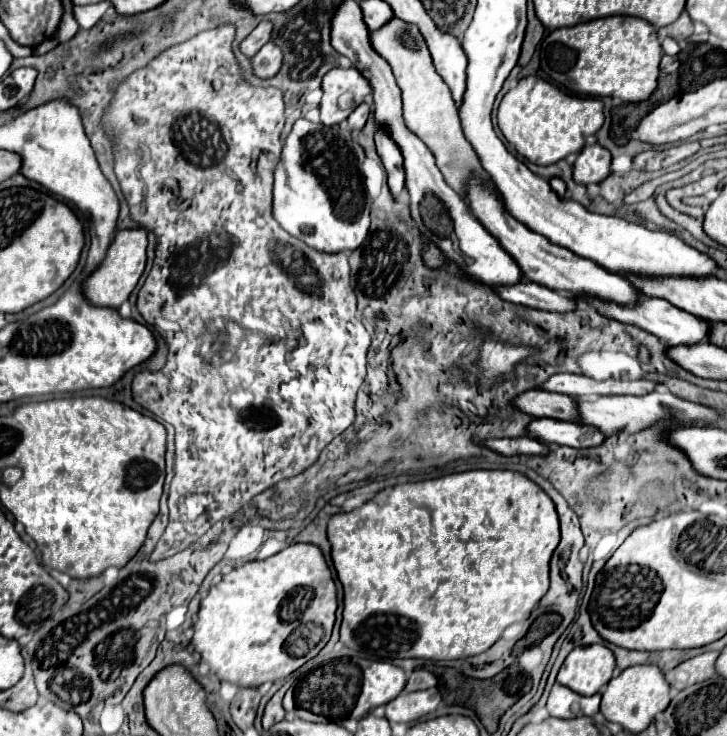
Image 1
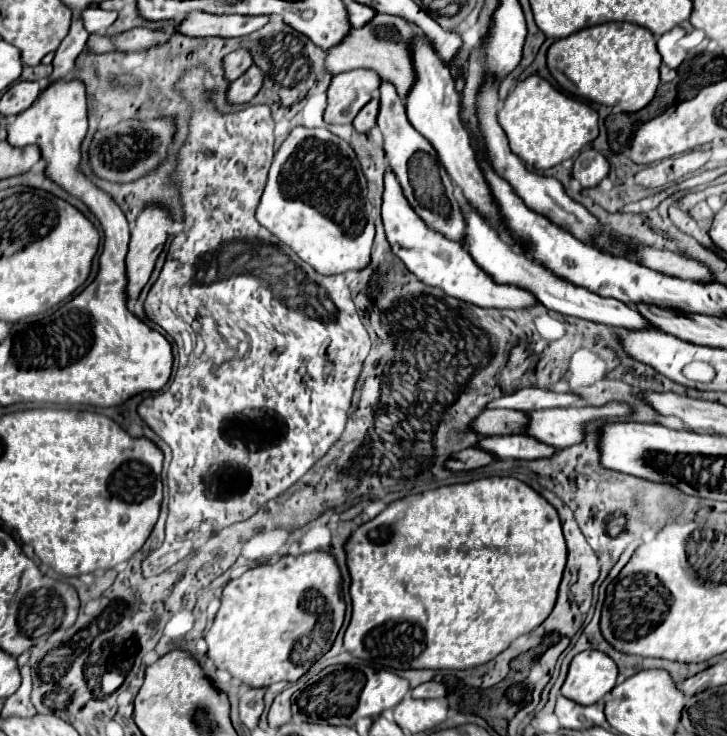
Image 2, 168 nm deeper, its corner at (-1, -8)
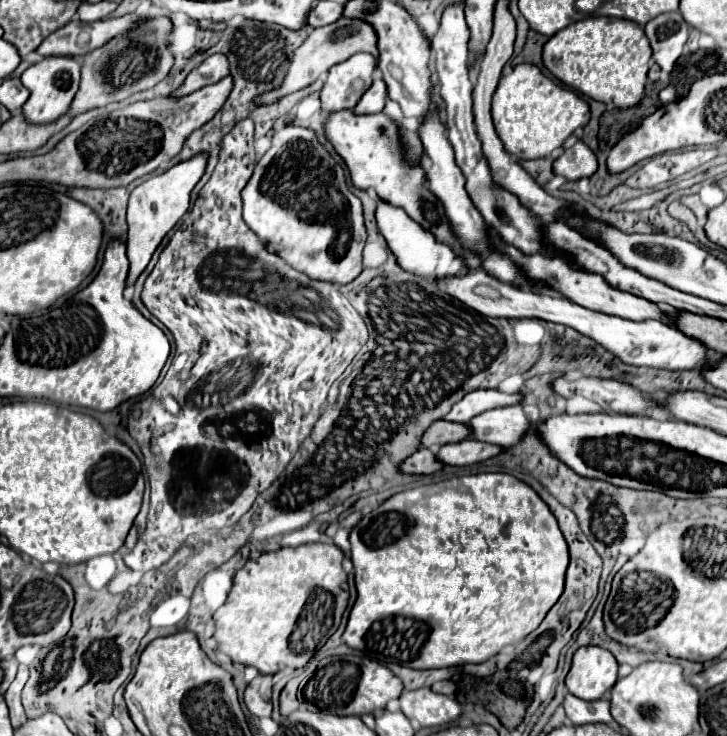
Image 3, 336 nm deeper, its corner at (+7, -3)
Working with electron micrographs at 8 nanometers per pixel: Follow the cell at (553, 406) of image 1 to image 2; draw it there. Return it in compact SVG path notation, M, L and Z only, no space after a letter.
M486 409L474 421L474 431L482 435L512 435L524 433L528 425L528 415L514 409Z

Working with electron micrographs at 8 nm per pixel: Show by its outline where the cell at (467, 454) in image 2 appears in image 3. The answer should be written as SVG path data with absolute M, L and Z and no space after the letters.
M422 448L398 464L398 470L402 474L432 474L440 468L442 464L434 458L434 452L422 450Z

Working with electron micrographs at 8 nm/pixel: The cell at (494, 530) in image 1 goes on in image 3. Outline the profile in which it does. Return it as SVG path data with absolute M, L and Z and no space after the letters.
M486 472L474 476L462 476L444 480L430 486L420 486L414 490L406 490L394 494L376 510L366 514L350 532L352 544L352 564L354 564L354 582L358 590L358 600L352 608L346 632L342 640L354 648L364 652L368 658L382 662L382 664L400 664L418 670L426 668L448 668L448 666L462 666L462 664L480 664L496 656L504 646L522 642L530 632L534 632L548 610L558 602L564 590L564 576L570 562L568 544L560 534L558 522L550 508L542 502L542 498L524 482L516 480L507 473Z

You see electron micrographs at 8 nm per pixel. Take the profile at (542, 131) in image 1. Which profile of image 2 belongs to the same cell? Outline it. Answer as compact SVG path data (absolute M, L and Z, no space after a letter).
M530 75L520 81L508 95L498 121L508 135L510 149L534 169L550 169L572 159L586 143L598 137L598 113L590 105L566 97L548 81Z

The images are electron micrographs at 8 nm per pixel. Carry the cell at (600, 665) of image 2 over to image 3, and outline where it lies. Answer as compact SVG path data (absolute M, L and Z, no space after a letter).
M582 646L572 658L566 686L582 700L598 700L616 684L616 680L618 662L614 654L598 646Z

